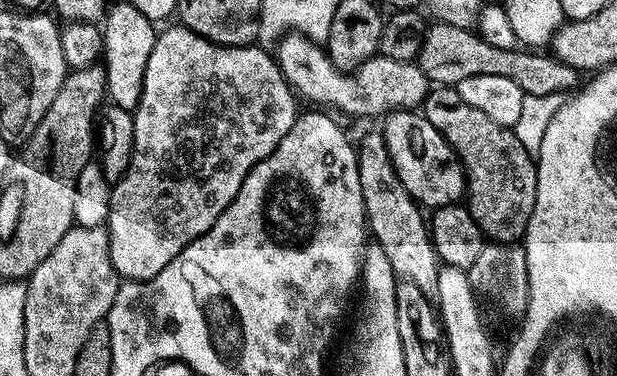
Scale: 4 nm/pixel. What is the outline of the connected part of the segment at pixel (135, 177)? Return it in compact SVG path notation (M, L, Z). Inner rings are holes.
M174 24L170 30L162 29L155 40L155 48L151 48L151 56L147 56L147 72L143 76L143 92L137 109L132 111L134 120L133 155L130 156L130 164L125 174L118 182L112 183L109 195L109 221L107 223L109 251L111 252L111 264L115 268L118 279L131 282L151 280L155 276L159 276L159 272L163 272L163 268L167 268L167 264L171 264L171 260L175 260L175 256L179 256L179 252L183 252L183 248L190 246L196 238L202 238L217 223L223 211L233 203L235 196L241 190L243 180L251 172L251 168L255 168L255 164L259 164L267 156L271 156L271 152L275 152L275 148L279 148L283 136L287 136L287 132L291 132L291 128L297 123L299 117L297 102L299 103L298 95L294 94L290 88L289 81L277 67L276 57L268 49L257 44L220 46L180 24Z

